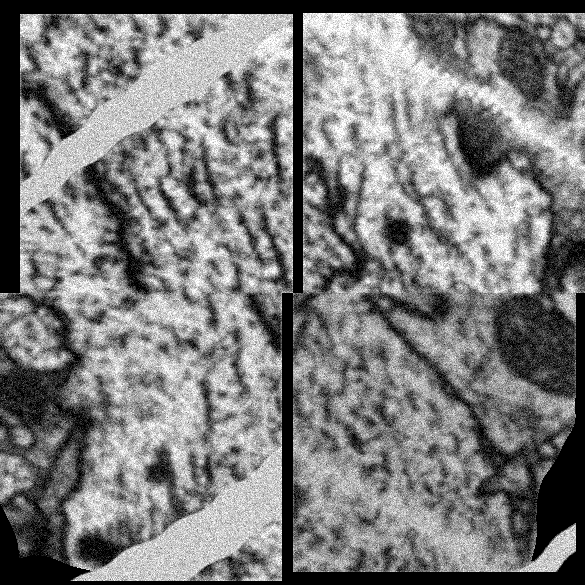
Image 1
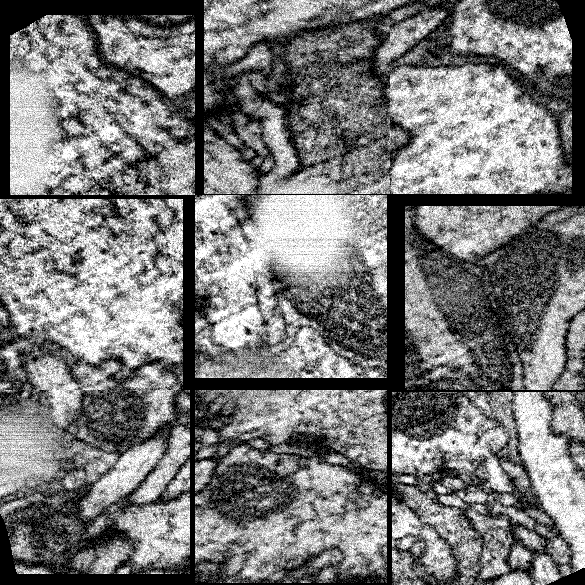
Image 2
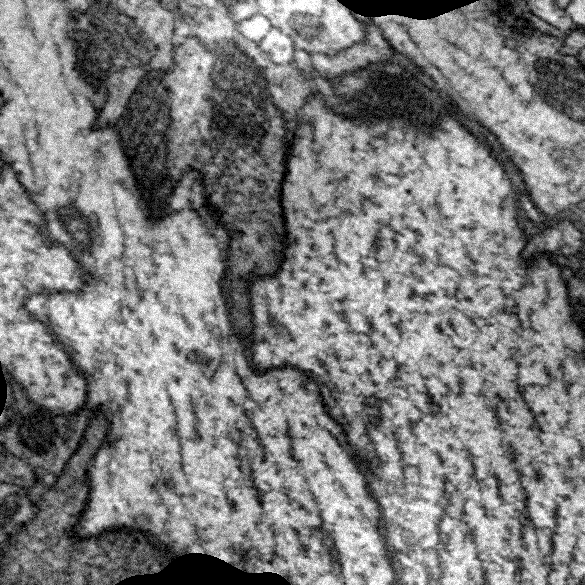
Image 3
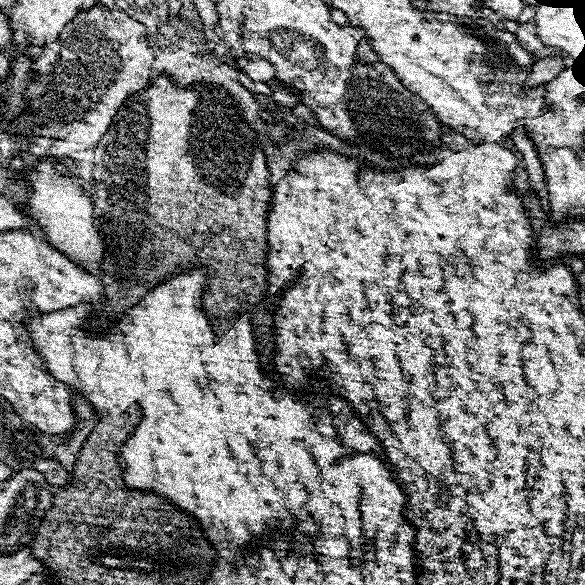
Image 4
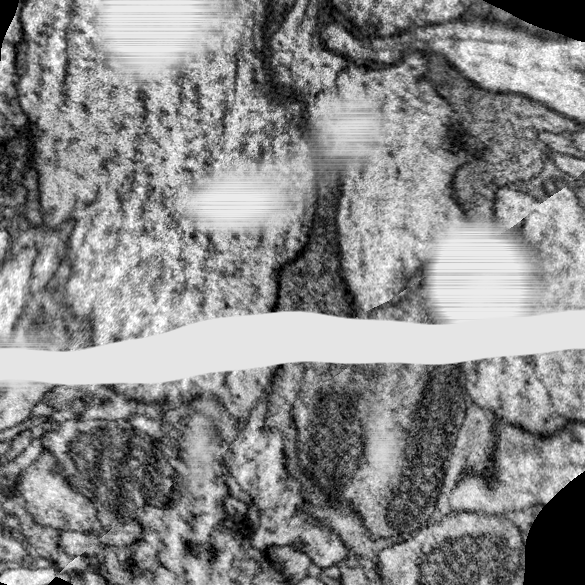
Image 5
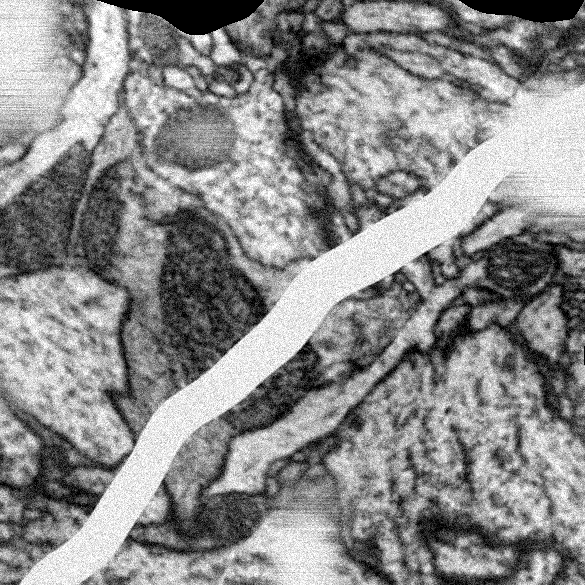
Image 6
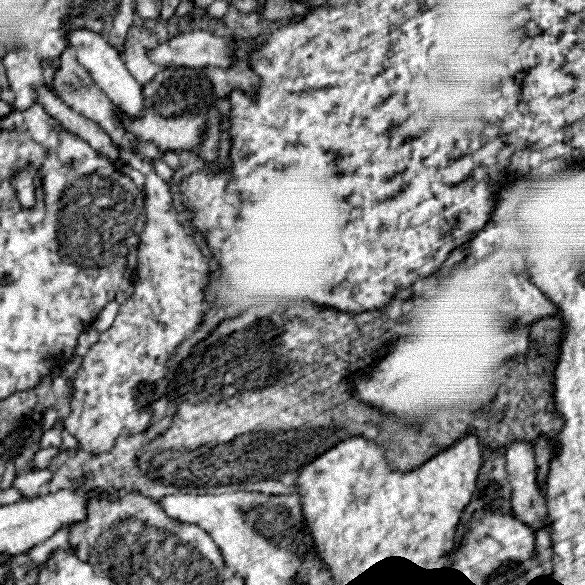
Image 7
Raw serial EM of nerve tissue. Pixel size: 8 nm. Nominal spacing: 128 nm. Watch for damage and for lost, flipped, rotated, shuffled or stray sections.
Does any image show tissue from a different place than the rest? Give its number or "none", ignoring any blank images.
none

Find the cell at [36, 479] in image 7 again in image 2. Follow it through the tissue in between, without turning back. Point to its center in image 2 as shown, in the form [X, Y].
[499, 482]

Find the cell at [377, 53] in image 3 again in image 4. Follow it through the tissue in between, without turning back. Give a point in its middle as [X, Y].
[366, 54]

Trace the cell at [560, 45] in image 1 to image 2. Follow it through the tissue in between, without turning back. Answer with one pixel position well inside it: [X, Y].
[418, 426]

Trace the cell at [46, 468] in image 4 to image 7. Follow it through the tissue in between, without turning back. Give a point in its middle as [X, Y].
[544, 456]

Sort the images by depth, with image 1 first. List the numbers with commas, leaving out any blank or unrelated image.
1, 3, 4, 5, 7, 2, 6

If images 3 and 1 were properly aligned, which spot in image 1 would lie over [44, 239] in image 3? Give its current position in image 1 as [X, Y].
[356, 235]

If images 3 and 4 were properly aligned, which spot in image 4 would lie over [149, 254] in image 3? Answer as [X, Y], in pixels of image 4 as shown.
[132, 266]

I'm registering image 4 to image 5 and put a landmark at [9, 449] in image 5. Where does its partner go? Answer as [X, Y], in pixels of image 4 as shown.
[496, 114]

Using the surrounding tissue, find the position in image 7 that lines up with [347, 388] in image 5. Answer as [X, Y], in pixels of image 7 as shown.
[246, 363]

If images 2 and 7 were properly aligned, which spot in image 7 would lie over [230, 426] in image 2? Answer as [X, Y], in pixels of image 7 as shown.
[175, 209]

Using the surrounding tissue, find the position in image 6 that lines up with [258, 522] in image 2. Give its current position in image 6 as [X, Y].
[387, 92]

